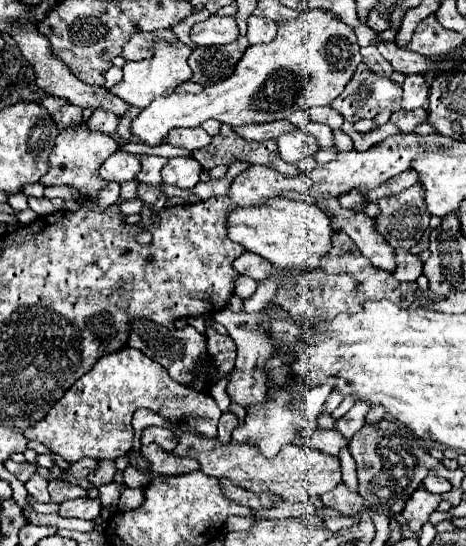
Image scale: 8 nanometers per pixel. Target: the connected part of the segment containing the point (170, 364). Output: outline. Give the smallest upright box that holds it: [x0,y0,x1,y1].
[128,318,206,386]

